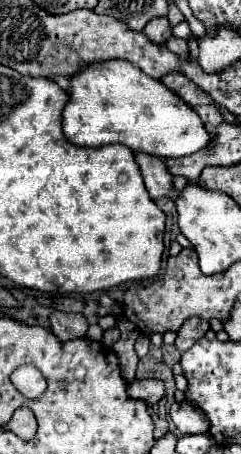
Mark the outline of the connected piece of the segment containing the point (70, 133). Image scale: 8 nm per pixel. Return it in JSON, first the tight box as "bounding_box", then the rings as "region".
{"bounding_box":[63,60,211,158],"region":[[[105,60],[83,66],[69,80],[69,102],[63,108],[63,134],[75,146],[97,148],[123,144],[133,152],[159,158],[181,158],[205,148],[211,140],[201,118],[161,80],[147,76],[127,60]]]}

